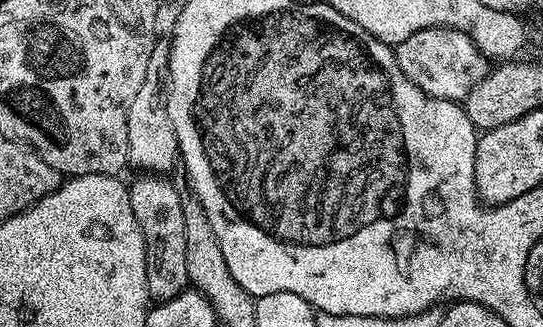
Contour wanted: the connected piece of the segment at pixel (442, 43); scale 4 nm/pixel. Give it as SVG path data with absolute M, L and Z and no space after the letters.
M431 27L418 33L410 33L406 41L395 44L396 60L406 77L417 83L435 99L463 101L470 89L482 81L490 70L490 59L480 51L478 45L464 31L453 27Z

